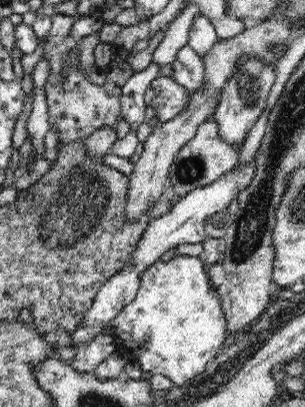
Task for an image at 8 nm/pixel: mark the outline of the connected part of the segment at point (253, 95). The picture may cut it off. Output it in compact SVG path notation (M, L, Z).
M248 59L244 63L240 61L240 65L236 65L232 77L219 93L220 103L212 117L218 124L218 134L222 140L238 148L242 147L250 128L262 113L266 113L265 108L276 75L276 68L260 59Z

